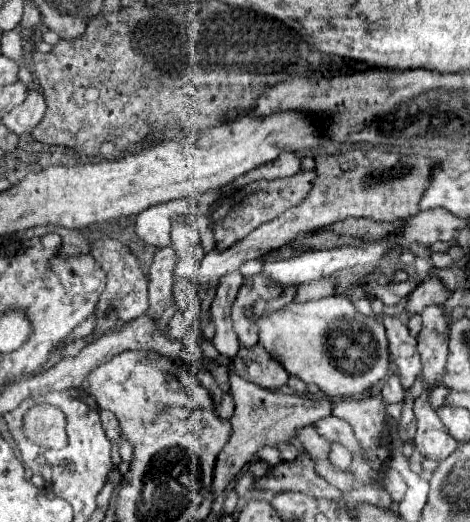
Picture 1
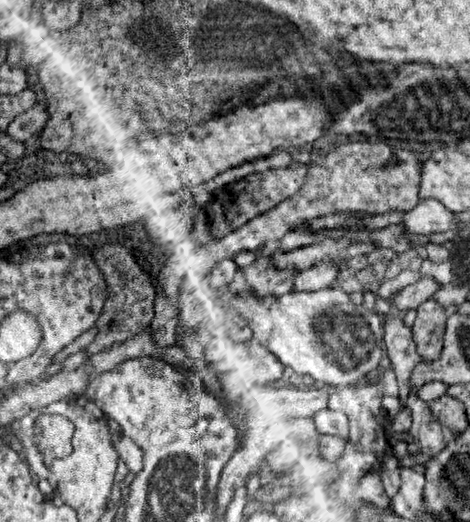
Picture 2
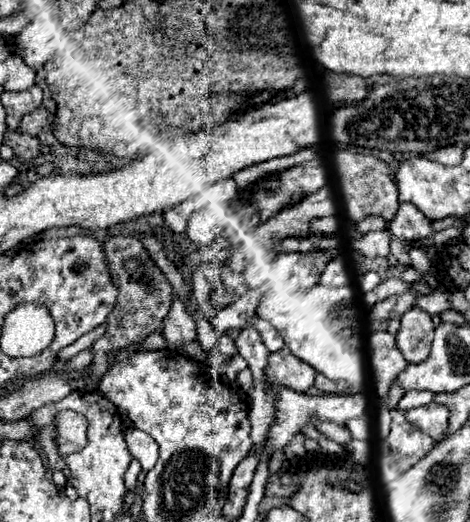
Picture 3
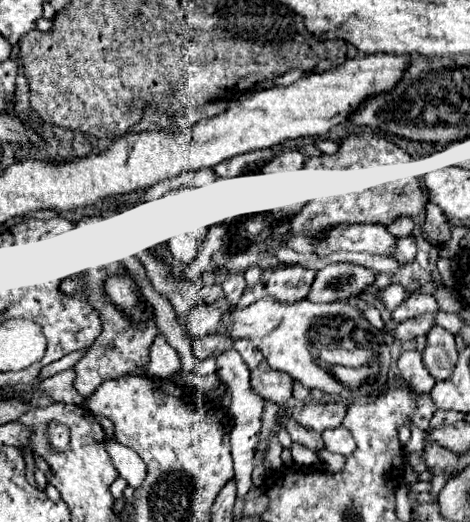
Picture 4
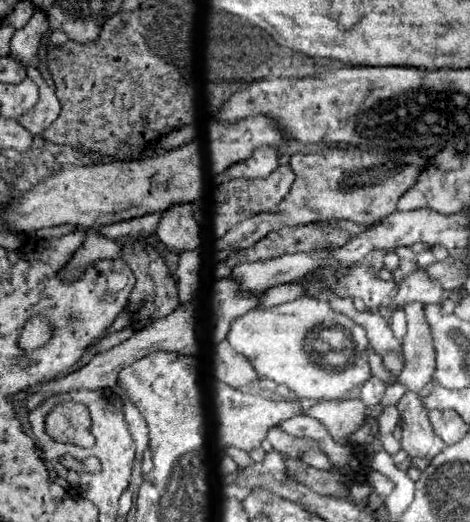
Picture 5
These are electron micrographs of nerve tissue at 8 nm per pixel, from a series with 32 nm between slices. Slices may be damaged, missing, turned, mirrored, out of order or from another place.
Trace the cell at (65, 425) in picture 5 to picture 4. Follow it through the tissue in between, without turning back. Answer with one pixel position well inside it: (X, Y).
(58, 433)

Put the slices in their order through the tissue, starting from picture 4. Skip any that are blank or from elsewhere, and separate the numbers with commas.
4, 3, 2, 1, 5

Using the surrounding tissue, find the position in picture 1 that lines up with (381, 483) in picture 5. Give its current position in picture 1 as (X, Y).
(398, 483)

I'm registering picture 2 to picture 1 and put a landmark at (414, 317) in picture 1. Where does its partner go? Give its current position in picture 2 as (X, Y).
(409, 309)

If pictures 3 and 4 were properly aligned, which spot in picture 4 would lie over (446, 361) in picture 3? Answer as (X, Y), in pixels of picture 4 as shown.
(469, 381)

